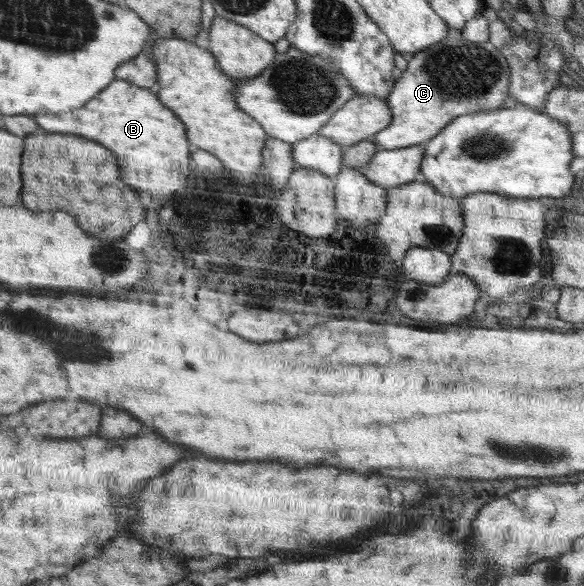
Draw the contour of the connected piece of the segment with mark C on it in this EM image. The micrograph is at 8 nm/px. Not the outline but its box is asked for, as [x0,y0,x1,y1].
[371,33,511,150]

